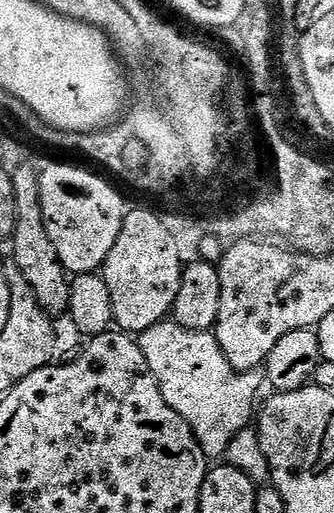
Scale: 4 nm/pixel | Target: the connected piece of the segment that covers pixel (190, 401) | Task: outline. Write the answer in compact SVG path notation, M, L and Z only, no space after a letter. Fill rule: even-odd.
M171 319L139 334L138 344L149 373L162 391L162 399L192 428L205 458L220 457L225 452L225 457L220 457L225 464L242 471L255 485L267 484L271 473L269 461L261 450L259 432L255 428L244 429L254 417L254 405L252 409L248 397L266 385L263 368L236 372L230 367L215 332L190 331Z

